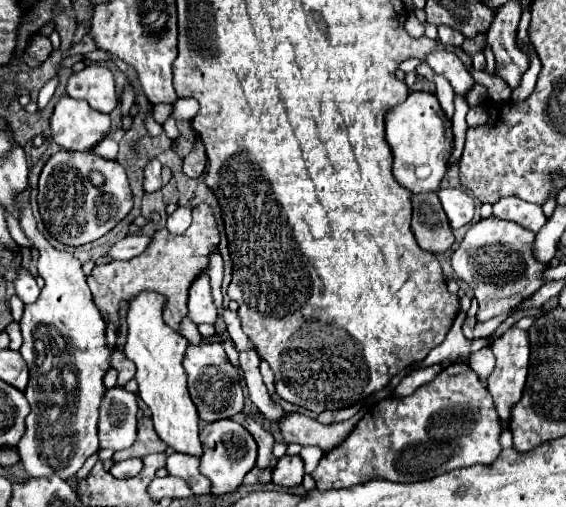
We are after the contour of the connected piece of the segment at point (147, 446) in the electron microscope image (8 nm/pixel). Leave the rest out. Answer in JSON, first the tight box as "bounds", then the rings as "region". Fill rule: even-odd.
{"bounds":[113,418,167,462],"region":[[[141,418],[135,444],[131,448],[123,450],[123,452],[115,452],[113,462],[121,462],[121,460],[127,460],[127,458],[145,458],[147,454],[165,452],[165,450],[167,450],[167,446],[165,446],[165,442],[161,442],[157,432],[153,430],[151,418]]]}

